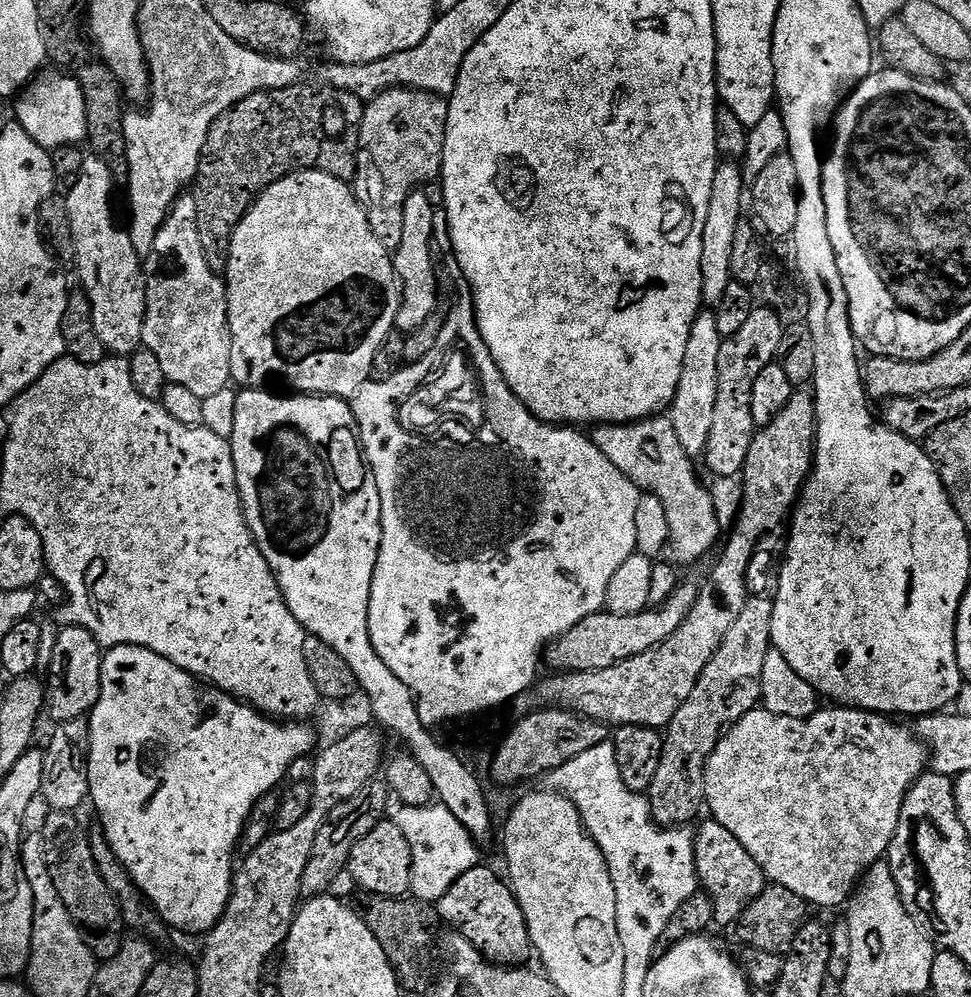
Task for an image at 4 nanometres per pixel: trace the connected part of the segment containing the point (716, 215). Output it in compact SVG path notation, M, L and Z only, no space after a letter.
M736 162L717 163L714 186L710 190L710 210L706 210L706 230L702 230L702 294L705 305L719 304L722 294L726 294L726 286L733 283L730 253L734 250L734 234L742 222L740 203L743 200L745 203L746 180L741 165Z

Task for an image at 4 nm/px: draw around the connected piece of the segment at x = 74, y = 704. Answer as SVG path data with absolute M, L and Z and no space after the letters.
M64 626L59 629L56 641L52 644L52 657L48 660L48 680L46 679L46 712L53 716L53 721L79 720L87 717L100 697L100 675L104 657L100 643L90 634L90 630L75 626Z

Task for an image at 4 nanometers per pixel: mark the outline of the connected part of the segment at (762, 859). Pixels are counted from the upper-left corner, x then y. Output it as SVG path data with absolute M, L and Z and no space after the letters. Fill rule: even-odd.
M758 706L752 712L748 712L725 731L724 735L716 743L714 754L708 756L706 766L706 808L711 819L716 820L746 850L750 850L750 858L762 866L765 877L771 883L782 886L798 898L802 898L810 906L816 904L820 908L836 908L847 905L851 895L860 883L860 877L872 867L885 859L890 842L894 838L894 830L898 830L898 818L902 814L902 806L906 794L912 789L913 782L919 776L924 775L930 764L930 753L923 740L916 735L911 727L903 728L903 723L889 718L879 712L864 712L860 708L845 708L843 706L824 706L819 712L815 712L810 718L782 718L778 714L770 714L763 706Z

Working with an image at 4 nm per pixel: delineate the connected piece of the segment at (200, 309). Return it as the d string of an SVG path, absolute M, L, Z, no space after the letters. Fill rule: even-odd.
M181 194L176 199L163 226L154 238L152 251L146 256L146 318L142 326L143 347L150 349L154 358L162 365L165 381L186 386L200 400L218 394L218 390L229 387L232 380L230 370L230 346L232 335L228 329L228 289L225 281L216 277L213 265L204 253L202 238L198 234L198 210L192 194Z

